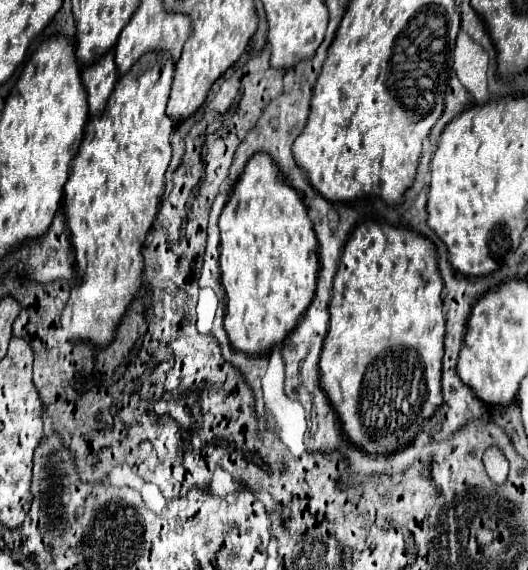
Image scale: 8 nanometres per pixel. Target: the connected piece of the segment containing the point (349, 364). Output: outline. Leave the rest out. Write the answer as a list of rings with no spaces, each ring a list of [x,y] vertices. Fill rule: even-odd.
[[[374,219],[364,221],[352,231],[352,237],[344,245],[344,253],[334,277],[332,299],[330,299],[330,329],[324,341],[322,357],[320,357],[320,385],[326,391],[334,411],[342,421],[342,429],[352,443],[360,443],[366,453],[374,455],[388,455],[394,453],[420,433],[424,421],[440,407],[442,403],[442,389],[440,389],[440,371],[442,371],[442,355],[444,355],[444,313],[442,313],[442,281],[438,271],[438,251],[430,239],[424,239],[418,231],[410,227],[392,227],[388,223],[380,223]]]

